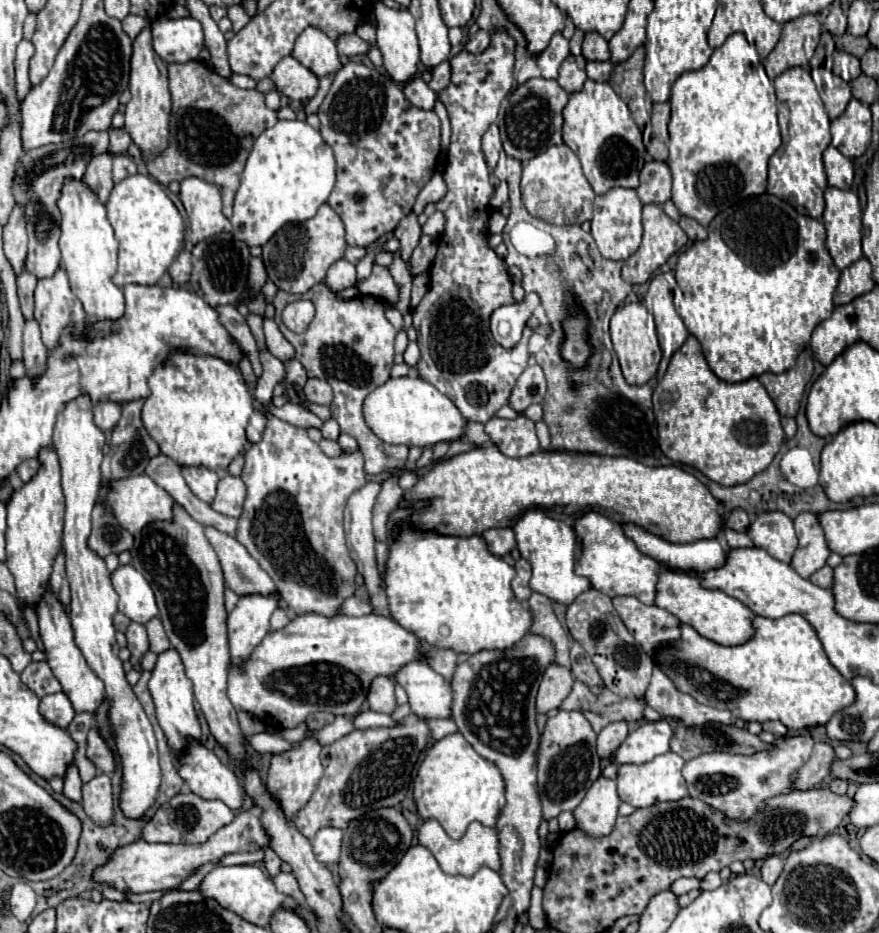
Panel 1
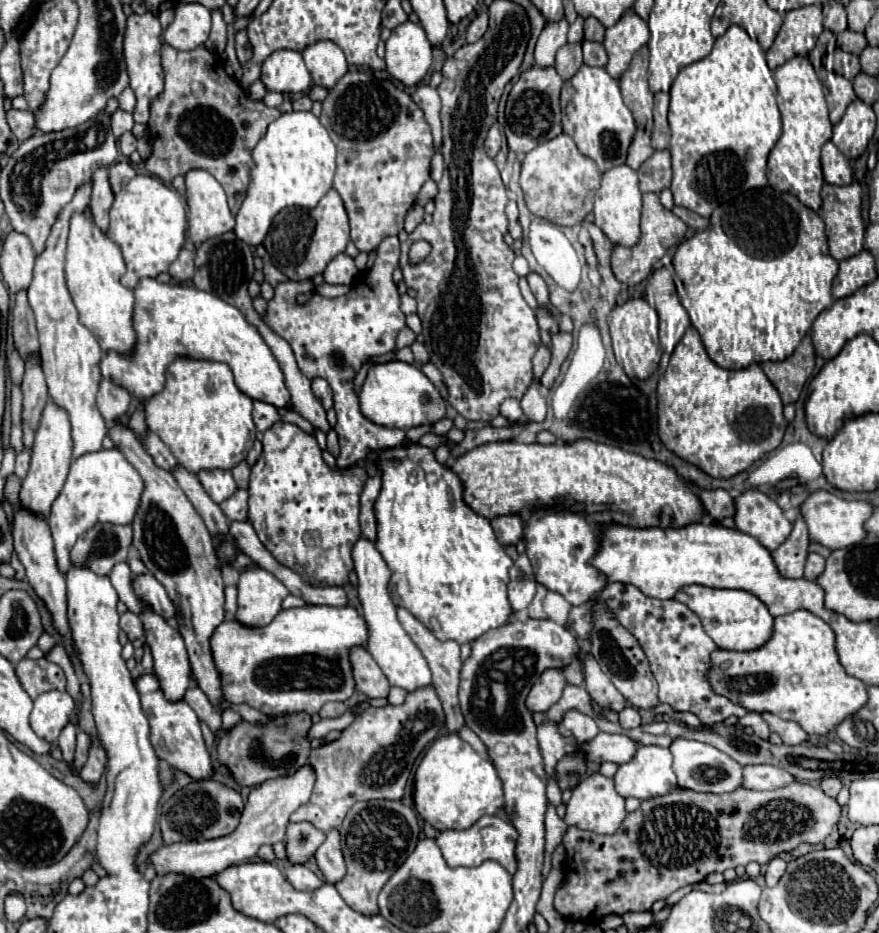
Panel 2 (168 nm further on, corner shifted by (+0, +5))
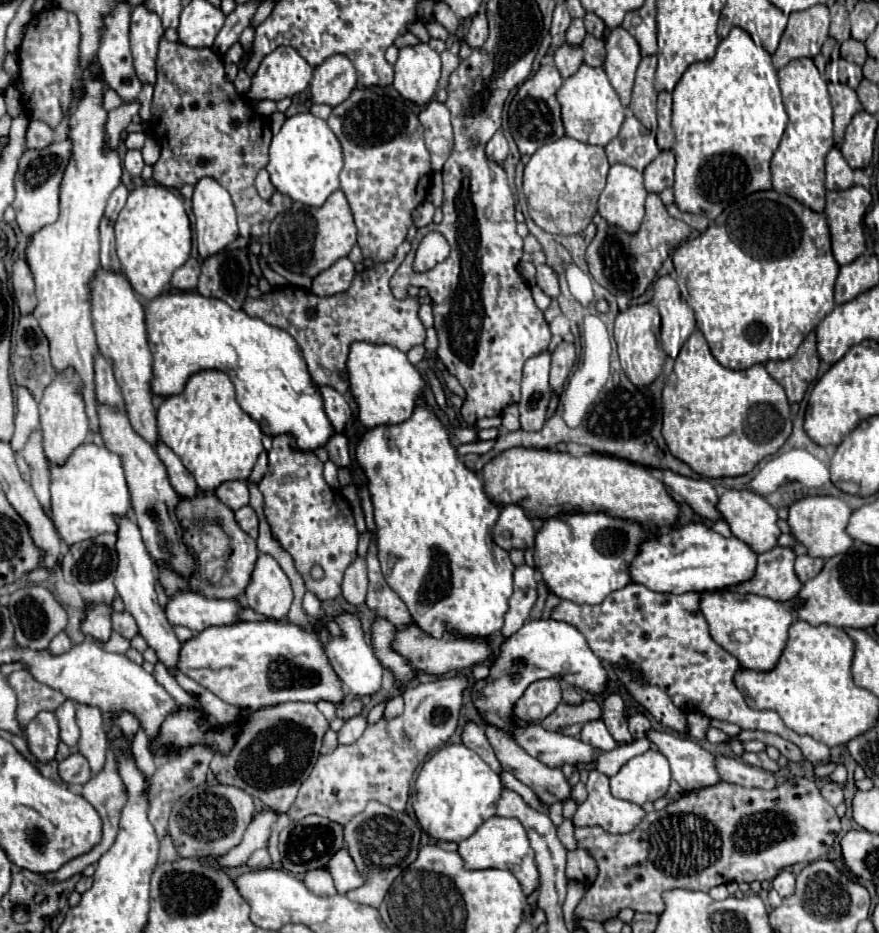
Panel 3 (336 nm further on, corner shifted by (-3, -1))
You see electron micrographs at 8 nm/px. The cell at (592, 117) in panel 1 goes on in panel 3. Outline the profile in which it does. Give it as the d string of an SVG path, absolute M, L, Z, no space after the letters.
M583 63L575 75L563 81L561 89L557 91L557 101L561 103L565 135L581 143L607 147L623 127L625 107L621 105L621 99L613 85L609 83L603 67L589 67Z

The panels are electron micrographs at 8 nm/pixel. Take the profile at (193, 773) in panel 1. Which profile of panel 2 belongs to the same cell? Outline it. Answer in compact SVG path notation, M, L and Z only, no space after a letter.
M142 673L134 679L134 685L140 693L140 705L144 715L150 721L150 741L156 749L156 755L166 761L168 765L176 767L178 771L188 773L192 779L206 779L212 777L212 763L210 755L206 751L202 731L200 731L200 719L190 709L186 701L170 701L164 697L158 677L154 673Z

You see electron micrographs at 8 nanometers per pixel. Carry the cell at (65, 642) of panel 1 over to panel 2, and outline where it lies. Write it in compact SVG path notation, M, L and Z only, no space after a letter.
M14 473L6 477L4 501L8 501L14 509L14 549L16 549L16 555L18 555L20 563L24 565L26 577L28 577L30 585L34 587L36 595L42 597L46 607L50 609L56 629L64 635L64 645L74 645L74 641L70 637L68 617L66 617L66 579L64 579L64 575L60 573L60 569L56 565L50 525L44 517L32 513L30 509L24 509L24 505L20 505L20 487L22 487L22 481Z

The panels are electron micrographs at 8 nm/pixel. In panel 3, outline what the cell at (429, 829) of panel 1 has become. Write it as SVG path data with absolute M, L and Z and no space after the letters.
M505 817L487 819L469 839L459 843L457 851L465 861L465 869L469 869L469 871L479 871L479 869L507 869L507 871L511 871L517 877L517 881L521 883L525 895L535 891L535 887L539 885L535 855L531 851L527 833L517 819L505 819Z

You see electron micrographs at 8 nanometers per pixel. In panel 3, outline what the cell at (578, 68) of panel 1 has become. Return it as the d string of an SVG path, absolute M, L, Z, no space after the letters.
M565 43L555 51L555 67L559 69L563 79L575 75L581 65L583 65L583 49L579 45Z

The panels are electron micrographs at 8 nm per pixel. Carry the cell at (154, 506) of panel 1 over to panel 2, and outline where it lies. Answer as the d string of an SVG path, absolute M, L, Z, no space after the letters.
M100 449L96 453L84 453L70 465L68 479L58 499L52 503L48 523L54 537L54 549L58 557L58 567L62 573L70 569L70 549L80 533L86 533L96 523L128 525L138 509L144 483L138 471L126 461L118 449Z

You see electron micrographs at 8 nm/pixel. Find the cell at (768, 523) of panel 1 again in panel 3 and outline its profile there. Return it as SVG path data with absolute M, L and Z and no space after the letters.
M729 489L719 497L719 511L721 511L723 519L729 523L733 535L737 539L745 541L755 553L765 553L777 545L777 541L781 537L781 529L777 525L779 515L761 495L755 495L753 491Z

